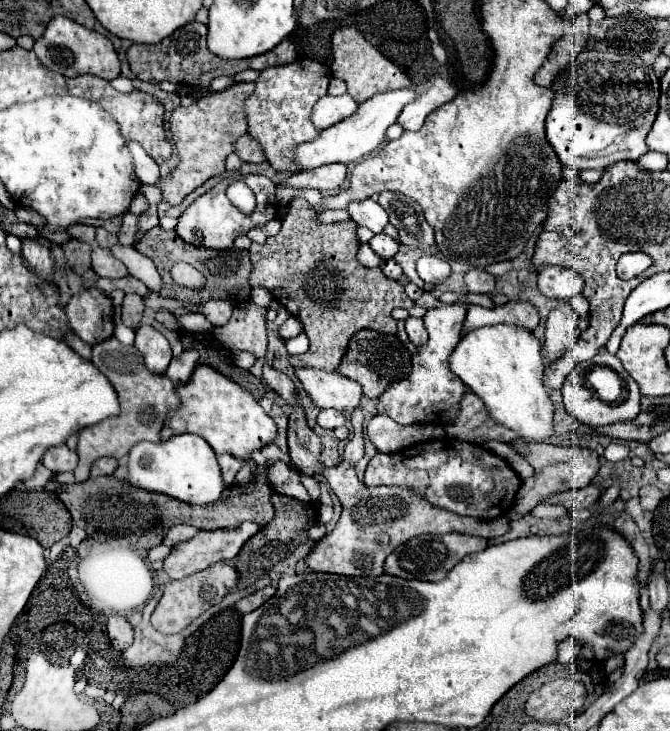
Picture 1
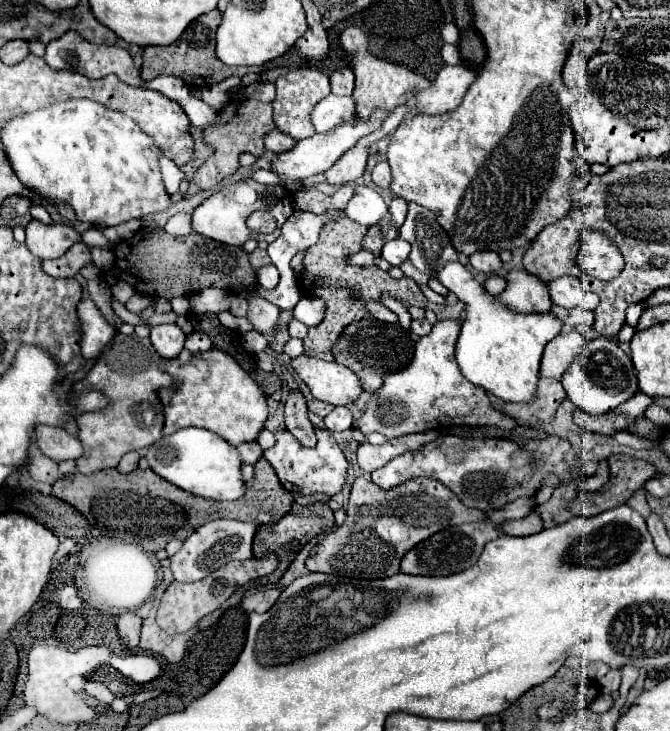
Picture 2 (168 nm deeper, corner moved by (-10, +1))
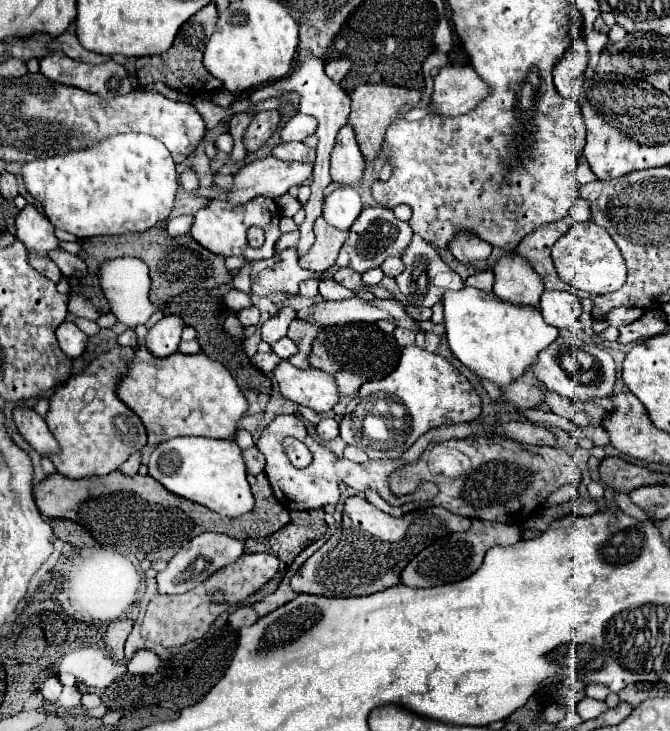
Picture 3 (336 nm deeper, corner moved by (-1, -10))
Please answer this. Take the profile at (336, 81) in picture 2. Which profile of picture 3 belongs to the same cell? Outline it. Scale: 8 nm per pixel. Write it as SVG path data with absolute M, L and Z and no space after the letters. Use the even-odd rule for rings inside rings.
M347 57L333 59L333 61L329 61L329 63L325 65L325 73L327 73L335 83L339 83L339 81L347 75L347 71L351 69L351 65L353 65L353 61L347 59Z

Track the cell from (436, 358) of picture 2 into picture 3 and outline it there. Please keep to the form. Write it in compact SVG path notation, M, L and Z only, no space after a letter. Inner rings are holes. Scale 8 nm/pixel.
M409 345L401 353L399 367L385 379L367 381L349 401L341 419L341 439L363 449L369 459L399 459L425 431L439 425L469 423L481 413L481 397L467 377L441 355ZM391 405L403 405L403 415L389 415Z

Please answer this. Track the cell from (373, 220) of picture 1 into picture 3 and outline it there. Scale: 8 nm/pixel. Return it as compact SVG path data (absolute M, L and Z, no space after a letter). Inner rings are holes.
M339 187L331 191L323 203L323 219L337 229L349 229L361 211L363 203L353 187Z

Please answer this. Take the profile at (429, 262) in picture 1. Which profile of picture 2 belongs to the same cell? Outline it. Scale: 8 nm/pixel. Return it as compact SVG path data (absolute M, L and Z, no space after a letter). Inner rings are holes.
M458 260L446 262L438 270L436 278L466 304L466 320L462 322L456 342L456 362L462 376L504 402L534 402L544 346L560 332L562 322L552 314L532 316L500 308L496 304L496 296L482 290L482 286Z

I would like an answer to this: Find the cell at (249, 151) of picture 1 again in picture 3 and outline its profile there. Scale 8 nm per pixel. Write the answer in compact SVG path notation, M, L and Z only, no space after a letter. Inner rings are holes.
M279 143L273 149L273 155L281 161L301 161L301 163L313 163L317 151L313 147L307 147L305 143Z

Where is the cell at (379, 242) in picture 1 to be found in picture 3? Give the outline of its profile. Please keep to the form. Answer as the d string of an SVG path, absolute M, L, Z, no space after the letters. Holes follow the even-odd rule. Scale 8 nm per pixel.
M391 257L391 259L387 259L387 261L381 265L381 269L383 269L383 273L385 273L387 277L397 277L397 275L405 269L405 265L403 265L401 259Z

